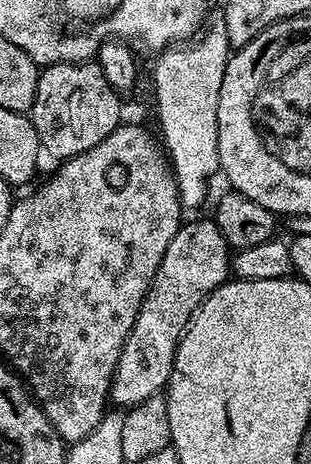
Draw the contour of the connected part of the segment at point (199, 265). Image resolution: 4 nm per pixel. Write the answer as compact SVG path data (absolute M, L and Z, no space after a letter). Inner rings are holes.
M214 219L180 223L177 234L173 234L173 242L169 242L169 250L165 250L165 258L161 258L161 266L157 266L157 274L153 274L153 282L139 307L137 322L133 322L133 330L129 330L125 338L121 358L111 379L109 400L112 405L126 410L135 404L145 402L145 398L160 395L166 389L171 382L171 371L175 369L175 355L179 349L179 342L183 338L183 333L187 331L187 325L191 323L191 317L209 293L227 283L232 275L232 259L232 249Z

